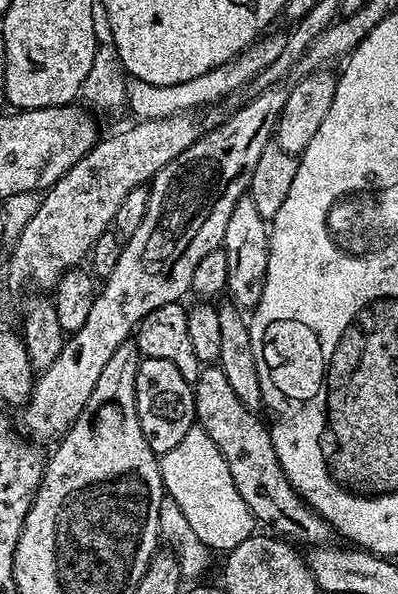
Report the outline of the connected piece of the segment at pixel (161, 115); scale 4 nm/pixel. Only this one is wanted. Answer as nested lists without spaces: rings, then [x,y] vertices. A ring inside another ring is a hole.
[[[274,33],[270,37],[265,36],[248,46],[247,50],[240,54],[235,61],[222,65],[218,69],[211,69],[206,75],[198,75],[198,79],[190,79],[186,83],[174,83],[173,85],[155,85],[135,79],[128,81],[127,108],[132,108],[133,118],[140,121],[162,120],[167,117],[187,114],[189,111],[196,111],[199,105],[208,105],[235,89],[247,86],[253,77],[257,77],[267,65],[274,63],[278,55],[282,55],[285,47],[286,37],[280,33]]]

